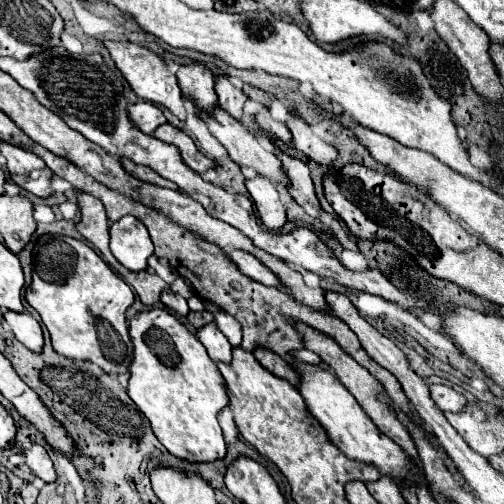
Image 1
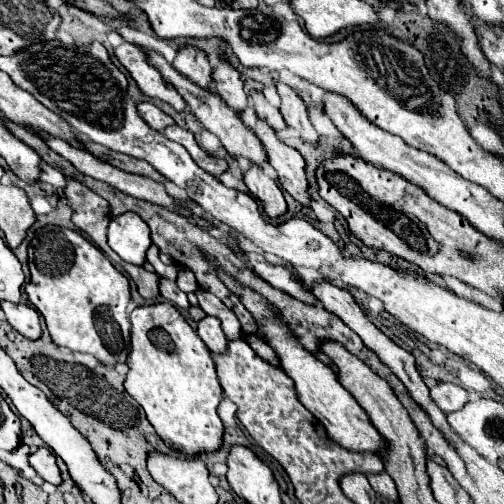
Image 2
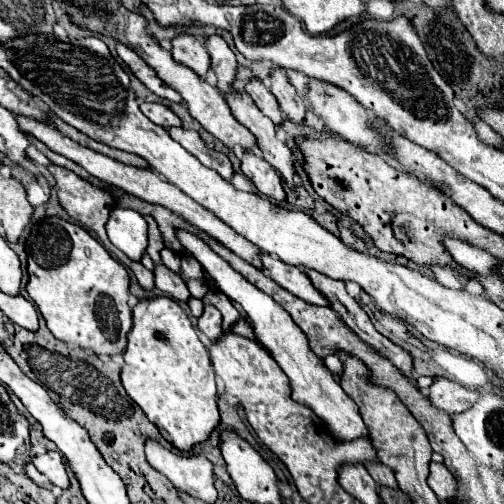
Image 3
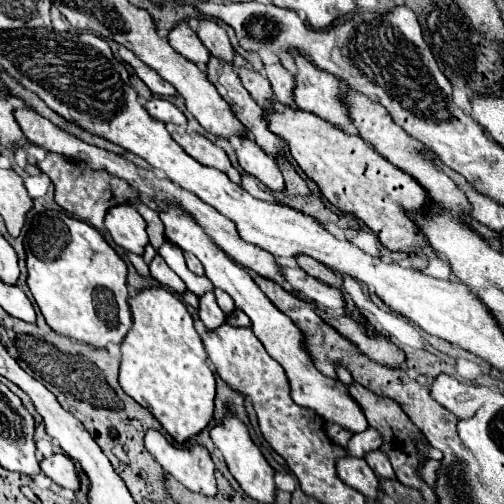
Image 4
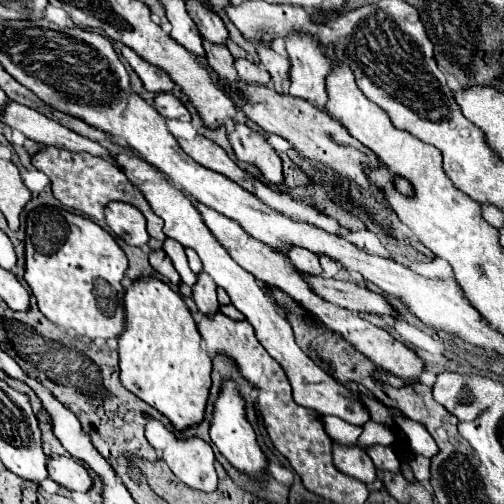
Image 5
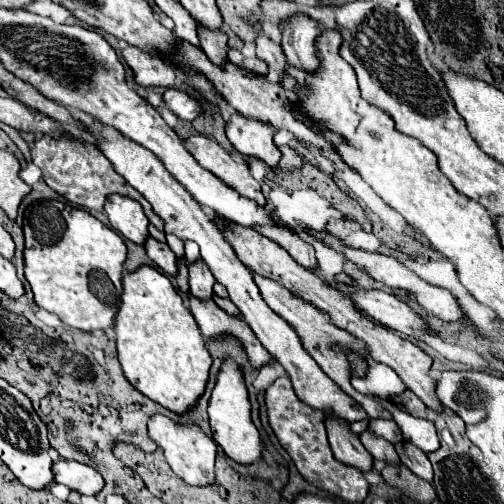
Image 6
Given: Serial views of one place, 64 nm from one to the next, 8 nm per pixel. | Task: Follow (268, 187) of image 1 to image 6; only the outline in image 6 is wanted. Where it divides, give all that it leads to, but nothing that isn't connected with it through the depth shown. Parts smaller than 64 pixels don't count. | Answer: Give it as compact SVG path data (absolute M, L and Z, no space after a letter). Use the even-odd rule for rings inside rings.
M238 112L232 114L230 124L226 126L228 140L242 156L258 158L272 172L278 172L280 150L274 146L272 134L274 134L274 130L268 128L268 124L260 124L258 120L248 120L248 118L240 116Z

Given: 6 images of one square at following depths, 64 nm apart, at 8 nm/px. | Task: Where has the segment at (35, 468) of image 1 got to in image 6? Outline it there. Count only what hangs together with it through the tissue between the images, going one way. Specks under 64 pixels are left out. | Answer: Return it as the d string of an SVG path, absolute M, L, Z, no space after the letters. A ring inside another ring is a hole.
M58 460L52 464L54 480L58 484L68 486L78 494L96 494L104 486L102 476L88 464L80 464L74 460Z

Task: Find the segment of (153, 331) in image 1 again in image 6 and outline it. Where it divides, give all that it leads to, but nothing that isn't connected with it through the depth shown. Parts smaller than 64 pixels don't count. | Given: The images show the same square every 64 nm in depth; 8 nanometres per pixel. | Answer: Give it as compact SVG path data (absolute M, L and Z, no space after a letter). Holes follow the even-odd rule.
M140 266L136 272L126 274L122 282L122 304L114 332L124 376L140 394L182 416L198 404L212 366L198 324L170 280L156 268Z

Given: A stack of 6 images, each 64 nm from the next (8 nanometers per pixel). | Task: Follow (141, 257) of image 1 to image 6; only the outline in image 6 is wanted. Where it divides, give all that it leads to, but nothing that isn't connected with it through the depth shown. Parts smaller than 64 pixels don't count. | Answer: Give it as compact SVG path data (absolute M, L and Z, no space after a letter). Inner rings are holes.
M110 196L104 204L112 230L116 230L122 238L144 244L148 238L148 218L142 212L142 206L136 200L128 200L126 196Z

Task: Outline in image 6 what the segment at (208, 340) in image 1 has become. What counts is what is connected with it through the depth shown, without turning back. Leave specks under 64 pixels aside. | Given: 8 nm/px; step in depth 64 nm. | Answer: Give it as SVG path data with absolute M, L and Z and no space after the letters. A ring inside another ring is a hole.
M196 262L190 266L190 292L198 300L212 300L214 296L214 276L208 272L204 262Z

